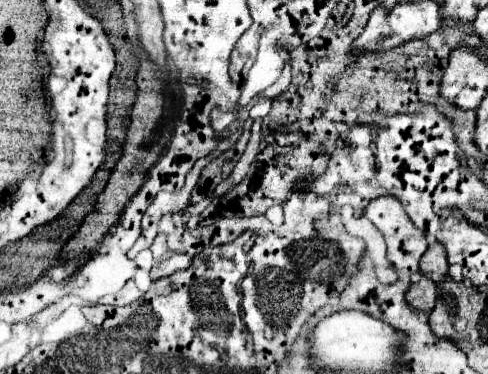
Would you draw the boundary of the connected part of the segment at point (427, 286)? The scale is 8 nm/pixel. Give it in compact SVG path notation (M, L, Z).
M422 276L418 284L412 284L406 294L406 302L410 304L410 308L418 312L432 312L436 306L436 298L438 298L438 286L426 276Z

